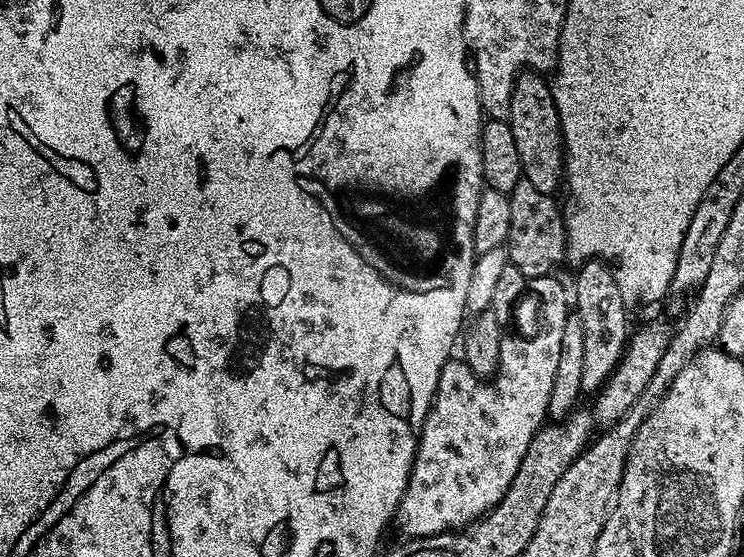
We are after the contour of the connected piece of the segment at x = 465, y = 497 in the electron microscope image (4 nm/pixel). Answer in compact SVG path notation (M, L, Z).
M556 274L531 277L531 291L533 288L540 299L540 329L528 337L503 336L500 361L490 382L476 376L460 358L449 359L440 371L436 393L420 427L412 473L396 507L394 520L400 523L405 537L433 536L476 523L504 497L510 482L514 482L514 474L518 474L518 466L522 466L522 458L526 458L530 442L546 423L550 389L554 386L554 373L558 370L558 354L562 347L562 329L570 315L570 292L564 289L558 277Z

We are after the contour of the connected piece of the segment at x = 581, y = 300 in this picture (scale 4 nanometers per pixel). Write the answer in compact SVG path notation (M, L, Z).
M599 258L585 260L575 271L574 312L582 318L584 335L582 393L590 394L603 387L624 354L624 345L627 344L630 335L629 309L622 298L622 290L618 290L616 285L616 273L605 261Z

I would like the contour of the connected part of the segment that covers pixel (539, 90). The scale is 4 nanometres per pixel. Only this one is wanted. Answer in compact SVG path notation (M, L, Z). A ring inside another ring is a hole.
M525 70L516 77L510 94L507 122L510 130L514 130L518 158L522 158L523 179L538 190L555 193L555 188L561 187L564 178L564 135L560 129L558 106L554 106L551 83L541 73Z

